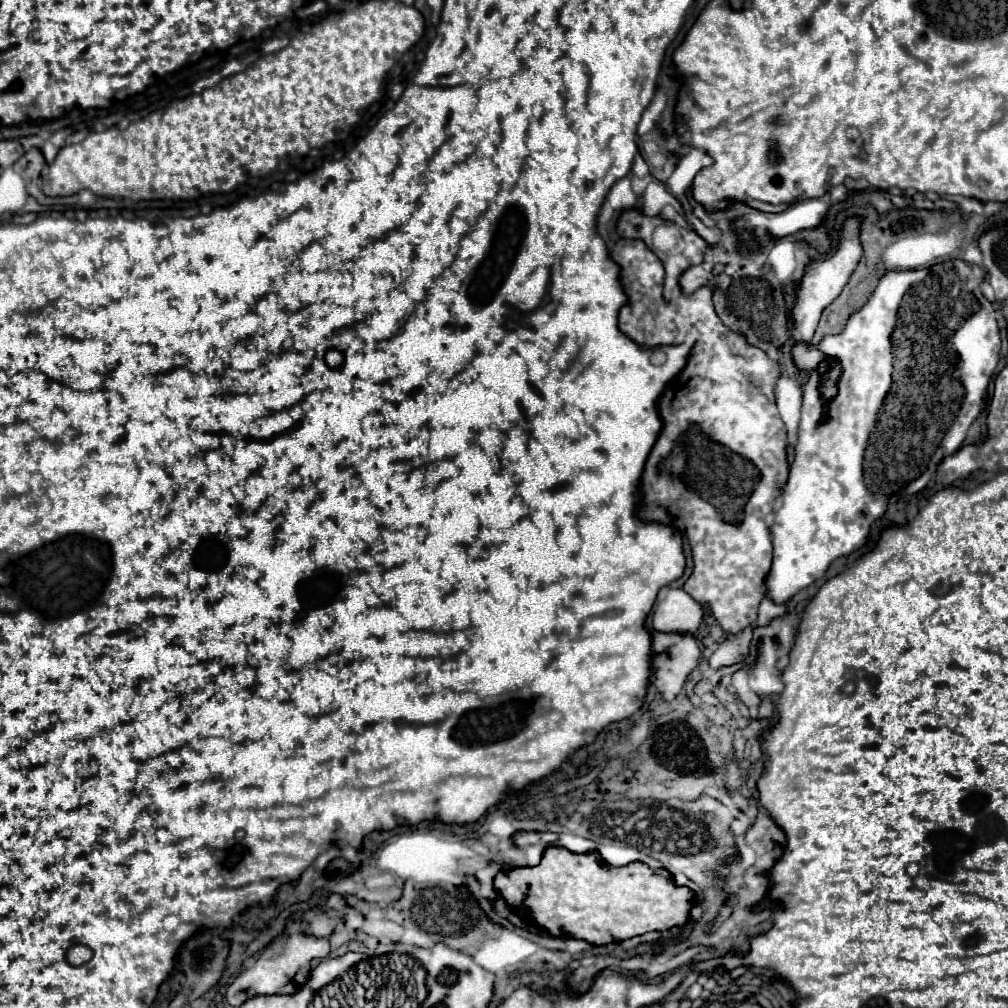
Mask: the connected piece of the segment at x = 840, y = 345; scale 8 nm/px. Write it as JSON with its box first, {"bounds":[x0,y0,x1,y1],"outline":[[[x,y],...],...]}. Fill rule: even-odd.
{"bounds":[765,259,1001,603],"outline":[[[947,259],[943,263],[937,263],[937,265],[929,267],[929,269],[887,271],[879,279],[879,283],[877,283],[875,291],[871,293],[869,301],[849,317],[845,329],[839,335],[825,335],[819,341],[819,349],[825,355],[839,357],[845,371],[843,371],[843,377],[839,381],[837,399],[829,401],[829,411],[827,411],[829,419],[827,421],[821,421],[825,411],[823,411],[823,401],[819,399],[819,393],[815,389],[817,387],[815,383],[819,383],[819,369],[815,373],[811,373],[809,381],[803,385],[803,411],[801,411],[801,425],[799,425],[799,441],[797,441],[797,447],[795,447],[795,461],[789,469],[789,479],[787,479],[787,485],[783,489],[783,503],[775,511],[775,523],[771,527],[771,533],[773,533],[773,565],[771,565],[771,571],[765,577],[765,587],[767,587],[769,597],[771,597],[773,603],[789,601],[803,587],[807,587],[813,581],[817,581],[819,577],[823,577],[827,567],[831,565],[831,561],[835,561],[841,555],[849,555],[849,553],[861,549],[863,545],[867,545],[873,523],[877,519],[881,519],[887,511],[889,497],[891,495],[915,495],[921,489],[925,489],[925,485],[929,483],[929,479],[937,471],[939,463],[945,457],[953,455],[961,447],[963,439],[967,437],[967,429],[981,415],[983,397],[985,397],[985,391],[991,383],[991,377],[995,373],[995,367],[999,363],[999,353],[1001,353],[1001,335],[999,335],[999,325],[997,325],[993,303],[983,295],[983,291],[979,291],[981,283],[985,279],[987,279],[985,267],[973,265],[973,263],[967,263],[967,261],[961,261],[961,259]]]}

